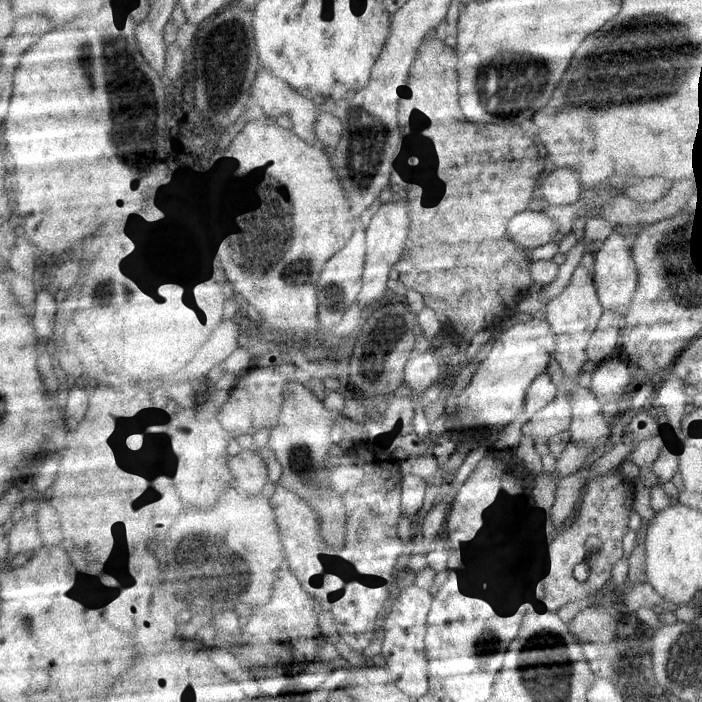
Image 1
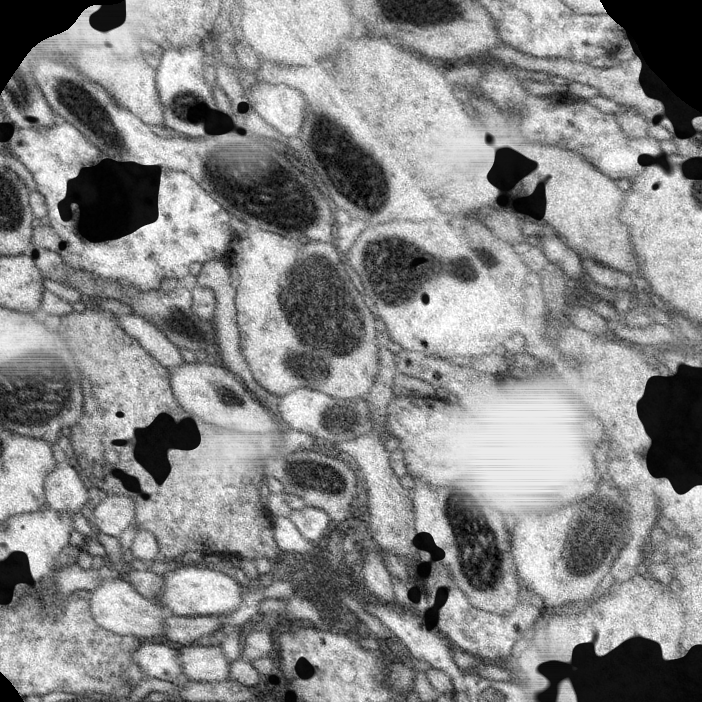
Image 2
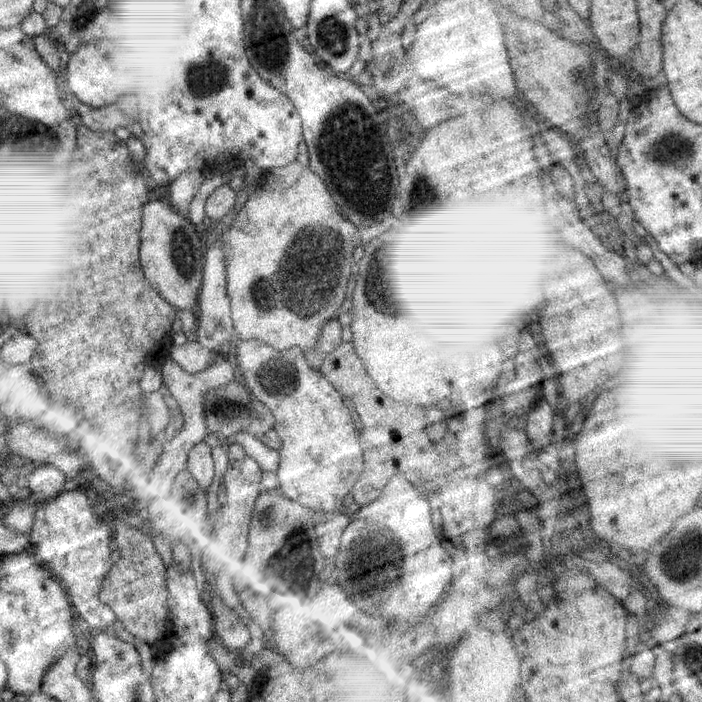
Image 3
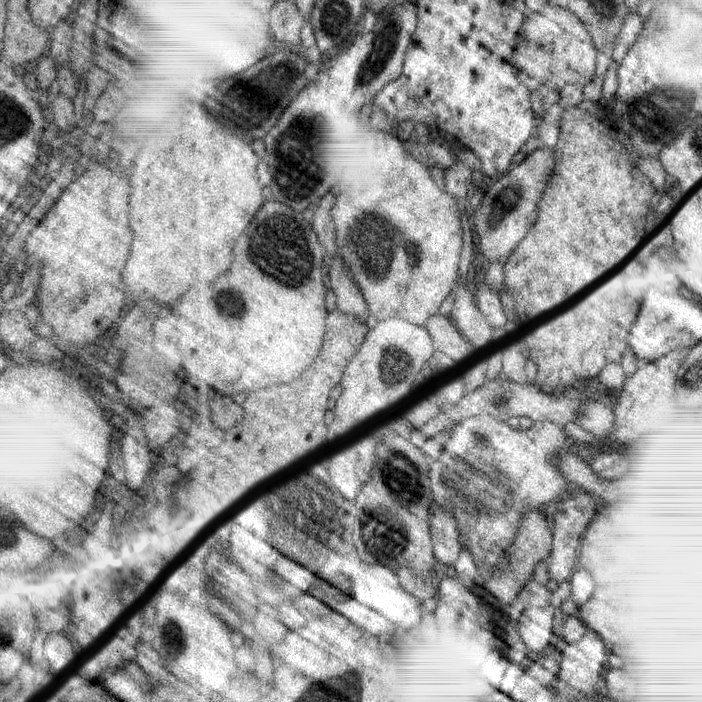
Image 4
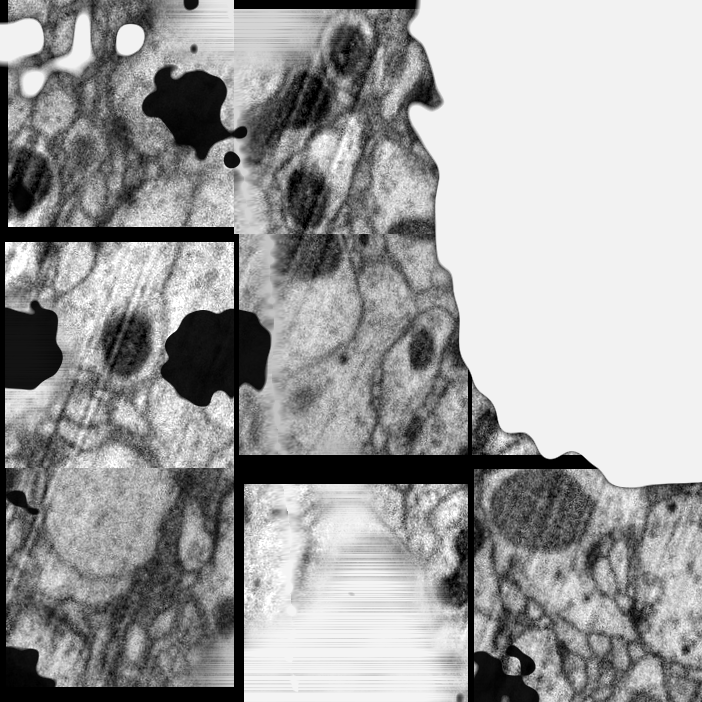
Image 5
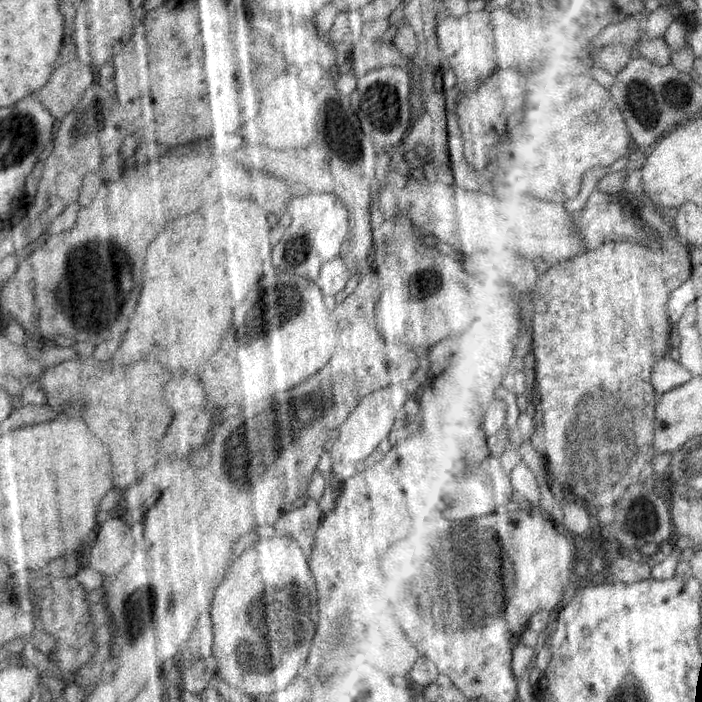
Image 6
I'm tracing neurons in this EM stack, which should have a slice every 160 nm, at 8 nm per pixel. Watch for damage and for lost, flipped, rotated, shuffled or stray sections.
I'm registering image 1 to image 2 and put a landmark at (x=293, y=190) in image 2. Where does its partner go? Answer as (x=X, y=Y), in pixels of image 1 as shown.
(x=200, y=117)

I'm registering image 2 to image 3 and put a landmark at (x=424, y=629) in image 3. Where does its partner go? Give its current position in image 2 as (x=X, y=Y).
(x=625, y=521)

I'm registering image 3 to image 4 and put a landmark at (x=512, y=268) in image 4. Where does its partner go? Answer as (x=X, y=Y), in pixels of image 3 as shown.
(x=158, y=293)

